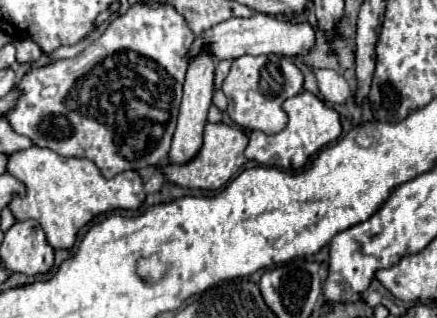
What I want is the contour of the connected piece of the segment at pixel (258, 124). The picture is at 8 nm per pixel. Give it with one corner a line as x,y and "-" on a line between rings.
242,55
232,63
232,69
222,85
228,97
228,115
242,129
258,129
268,135
284,129
288,117
282,111
282,103
300,93
304,77
300,69
282,55

